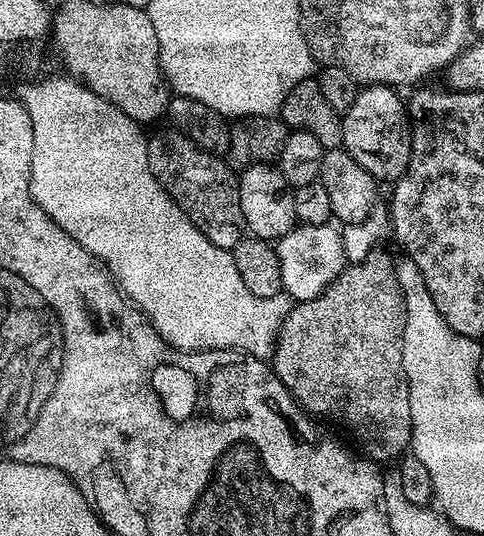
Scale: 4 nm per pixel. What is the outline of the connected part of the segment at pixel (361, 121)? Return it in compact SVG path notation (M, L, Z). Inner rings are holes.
M366 85L361 88L352 105L342 115L342 147L372 177L379 181L398 180L405 175L410 160L410 128L412 120L407 104L392 87Z

